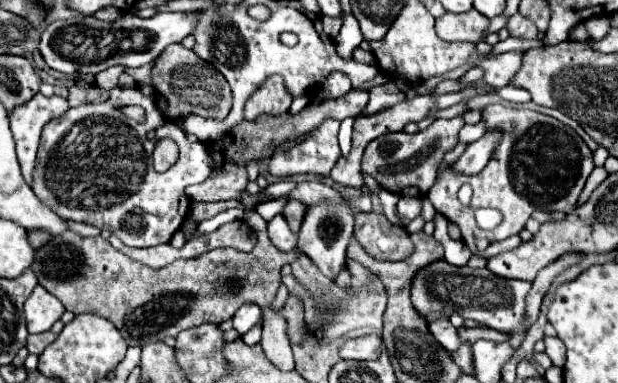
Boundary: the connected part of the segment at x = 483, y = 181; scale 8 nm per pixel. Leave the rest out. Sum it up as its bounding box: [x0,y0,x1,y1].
[427,104,593,254]

